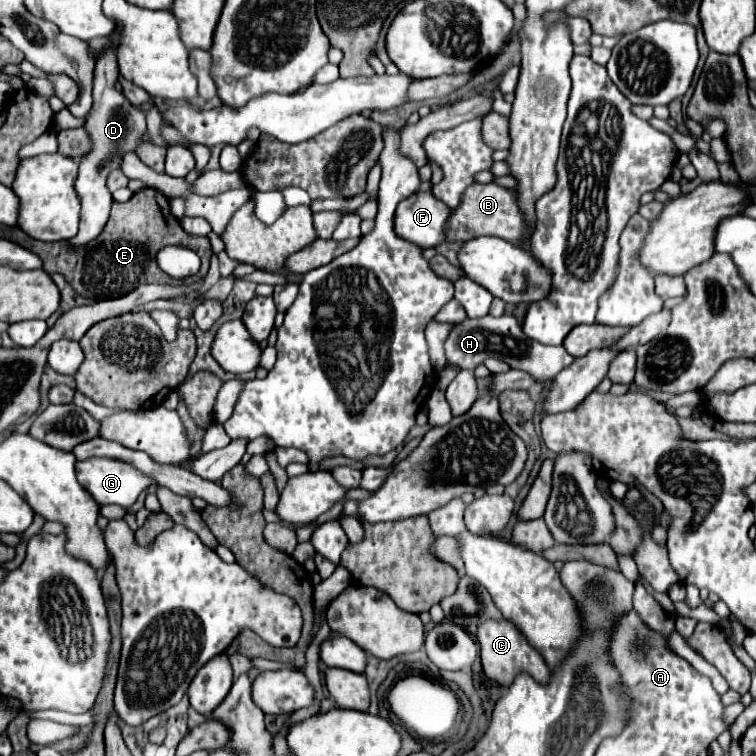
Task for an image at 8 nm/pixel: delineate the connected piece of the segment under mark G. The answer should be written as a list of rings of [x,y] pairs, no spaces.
[[[97,459],[77,461],[77,479],[99,505],[119,505],[125,511],[137,501],[143,489],[147,489],[153,481],[147,481],[137,469],[131,465],[123,465],[121,461]]]

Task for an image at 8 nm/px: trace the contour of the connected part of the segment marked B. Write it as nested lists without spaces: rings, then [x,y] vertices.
[[[475,183],[463,193],[463,205],[451,213],[451,237],[447,237],[447,241],[465,243],[481,235],[501,237],[515,245],[521,245],[531,237],[531,225],[525,219],[525,213],[519,207],[519,195],[513,189],[505,189],[497,183]]]

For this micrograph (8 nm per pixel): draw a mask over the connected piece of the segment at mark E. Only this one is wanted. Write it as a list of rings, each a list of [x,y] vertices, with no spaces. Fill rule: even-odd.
[[[143,187],[135,191],[135,195],[127,203],[113,203],[111,217],[107,221],[107,227],[103,233],[91,241],[85,249],[71,249],[69,243],[41,243],[37,239],[31,239],[25,235],[21,229],[5,229],[5,239],[11,239],[13,243],[19,243],[27,249],[33,249],[43,259],[43,267],[47,273],[61,273],[69,281],[75,293],[91,299],[91,301],[103,301],[103,299],[117,299],[133,289],[137,289],[143,283],[173,283],[175,279],[165,275],[157,261],[155,255],[161,251],[165,245],[187,245],[189,249],[197,251],[201,257],[201,269],[195,275],[195,279],[203,279],[209,269],[209,259],[211,259],[211,245],[207,237],[195,237],[187,231],[183,231],[181,223],[171,215],[169,211],[169,199],[167,201],[167,217],[163,213],[163,207],[159,205],[159,199],[163,197],[157,189],[153,187]]]

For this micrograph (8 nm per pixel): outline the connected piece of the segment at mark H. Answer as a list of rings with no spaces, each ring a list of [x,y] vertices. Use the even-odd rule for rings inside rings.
[[[505,313],[501,317],[485,315],[479,319],[465,319],[449,333],[449,337],[445,341],[445,349],[447,349],[447,361],[453,365],[459,365],[461,369],[475,369],[487,357],[493,357],[493,359],[505,361],[511,369],[529,373],[535,379],[535,383],[539,383],[539,385],[547,385],[561,369],[565,369],[573,363],[573,357],[561,345],[547,347],[537,341],[531,341],[523,333],[517,317],[511,313]]]

